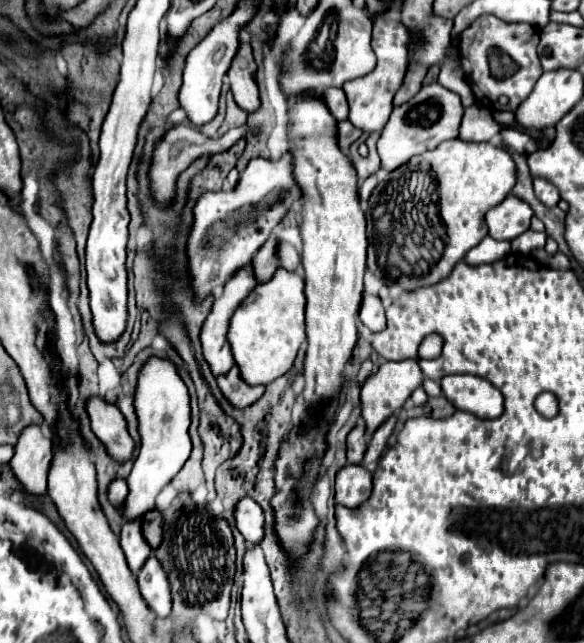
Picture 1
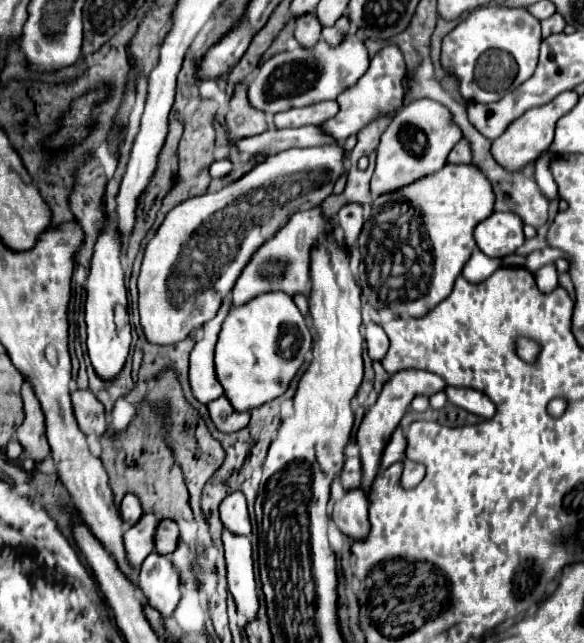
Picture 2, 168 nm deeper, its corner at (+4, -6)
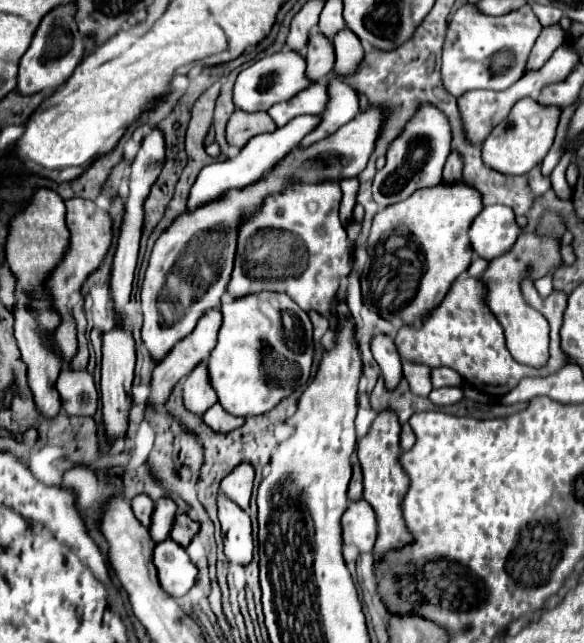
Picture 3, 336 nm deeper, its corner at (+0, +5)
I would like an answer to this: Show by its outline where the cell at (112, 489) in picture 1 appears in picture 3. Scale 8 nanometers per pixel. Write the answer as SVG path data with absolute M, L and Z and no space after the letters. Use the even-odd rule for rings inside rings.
M138 495L138 497L132 499L132 511L134 511L136 519L146 527L146 525L150 525L150 515L154 511L154 501L146 495Z

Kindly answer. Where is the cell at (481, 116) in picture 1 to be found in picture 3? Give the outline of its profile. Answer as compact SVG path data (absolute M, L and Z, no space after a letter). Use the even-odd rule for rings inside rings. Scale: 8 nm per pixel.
M450 153L444 165L444 181L452 183L458 181L460 177L462 177L462 157L458 157L458 153Z

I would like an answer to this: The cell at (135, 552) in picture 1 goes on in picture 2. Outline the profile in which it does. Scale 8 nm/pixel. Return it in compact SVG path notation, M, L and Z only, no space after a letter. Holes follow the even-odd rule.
M144 514L136 526L128 528L124 532L124 546L128 554L128 562L136 568L146 560L148 554L154 552L154 532L158 526L158 518L154 514Z

